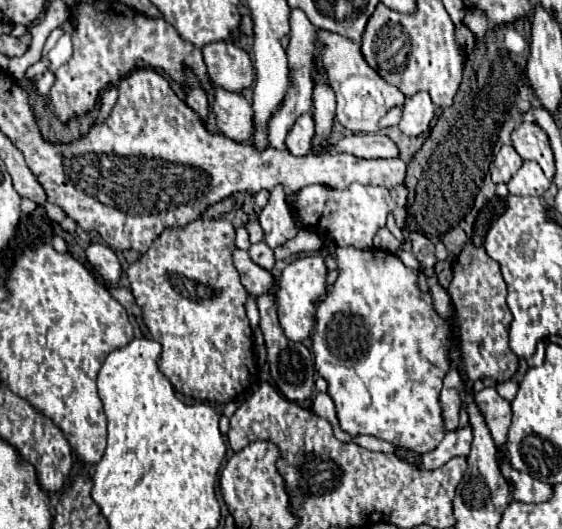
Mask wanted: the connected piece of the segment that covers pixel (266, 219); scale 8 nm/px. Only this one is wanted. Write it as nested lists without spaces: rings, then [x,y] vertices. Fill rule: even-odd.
[[[274,187],[272,189],[270,201],[260,213],[260,225],[262,225],[264,233],[266,233],[264,241],[272,249],[286,243],[288,239],[292,239],[298,233],[300,227],[298,227],[298,223],[296,223],[296,219],[292,215],[292,211],[288,209],[284,187]]]

